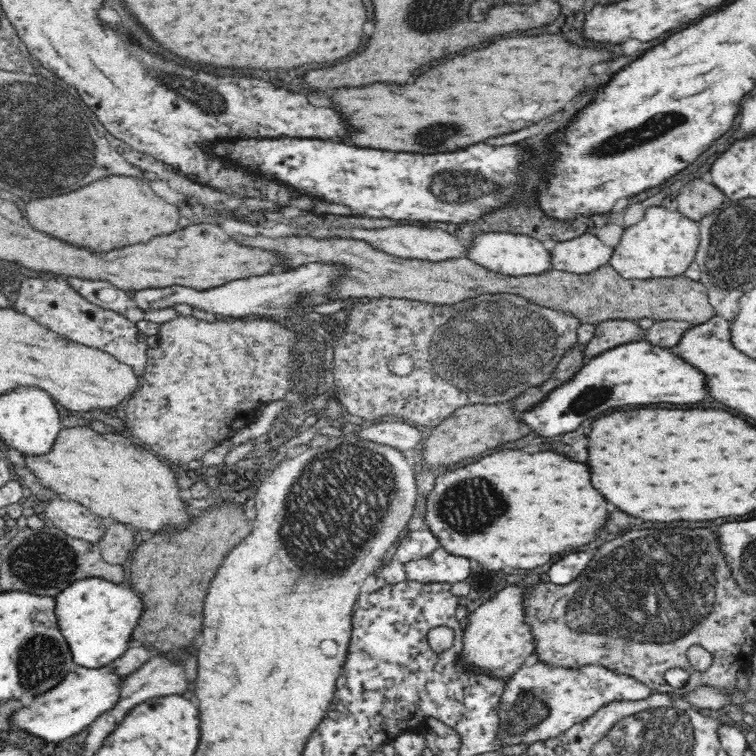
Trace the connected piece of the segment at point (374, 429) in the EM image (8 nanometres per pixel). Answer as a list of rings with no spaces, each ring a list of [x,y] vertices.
[[[398,420],[379,421],[371,424],[365,430],[357,432],[360,436],[369,438],[374,442],[395,446],[400,450],[414,449],[424,440],[424,434],[418,428],[418,424],[406,420],[403,420],[403,422],[398,422]]]

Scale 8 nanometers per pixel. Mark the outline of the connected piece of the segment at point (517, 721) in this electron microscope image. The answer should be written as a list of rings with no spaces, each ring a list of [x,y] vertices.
[[[535,656],[516,670],[503,692],[499,708],[499,735],[502,736],[503,744],[510,745],[531,744],[554,738],[559,733],[566,732],[573,724],[590,718],[608,703],[644,700],[653,692],[638,679],[616,672],[606,664],[588,662],[572,668]]]

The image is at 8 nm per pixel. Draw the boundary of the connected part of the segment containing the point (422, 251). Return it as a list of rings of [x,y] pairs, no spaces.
[[[392,226],[392,228],[380,228],[380,230],[354,230],[352,238],[368,240],[376,248],[386,250],[388,254],[400,256],[400,258],[414,258],[420,260],[452,260],[452,258],[464,258],[468,256],[468,246],[462,244],[462,240],[450,232],[438,230],[438,228],[418,228],[418,226]]]

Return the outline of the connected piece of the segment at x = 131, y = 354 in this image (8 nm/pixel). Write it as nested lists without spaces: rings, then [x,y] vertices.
[[[58,276],[48,280],[37,277],[22,280],[14,310],[48,327],[65,340],[112,355],[116,360],[130,366],[138,380],[146,370],[147,340],[138,338],[140,331],[136,323],[121,313],[88,301],[88,298],[70,283],[70,278]]]

